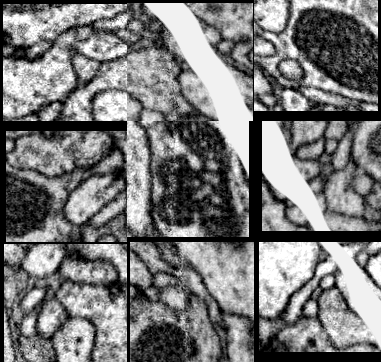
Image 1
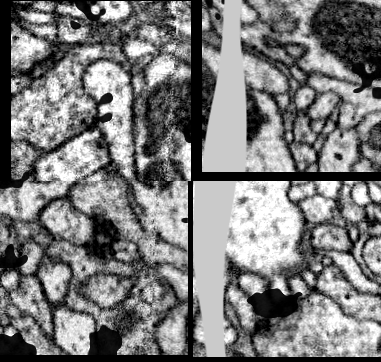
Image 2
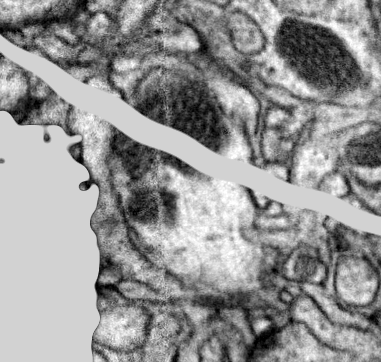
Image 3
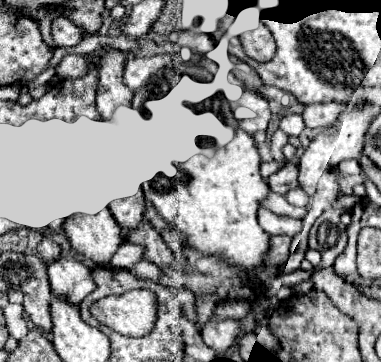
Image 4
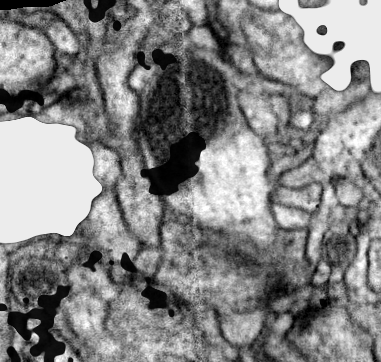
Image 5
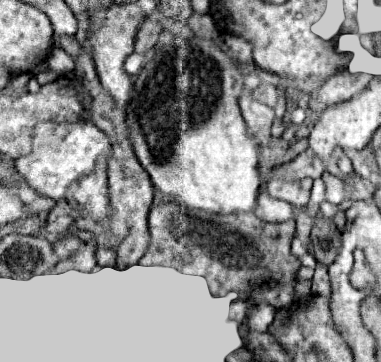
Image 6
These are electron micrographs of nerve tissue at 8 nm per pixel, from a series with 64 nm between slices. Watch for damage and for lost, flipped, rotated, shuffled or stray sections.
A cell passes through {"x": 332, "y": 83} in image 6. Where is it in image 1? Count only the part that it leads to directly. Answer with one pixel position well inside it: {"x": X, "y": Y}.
{"x": 306, "y": 129}

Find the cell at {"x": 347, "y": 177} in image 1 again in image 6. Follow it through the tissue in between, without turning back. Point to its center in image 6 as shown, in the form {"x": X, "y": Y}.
{"x": 352, "y": 124}

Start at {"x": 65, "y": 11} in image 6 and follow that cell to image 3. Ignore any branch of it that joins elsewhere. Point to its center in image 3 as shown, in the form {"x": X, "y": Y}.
{"x": 57, "y": 50}

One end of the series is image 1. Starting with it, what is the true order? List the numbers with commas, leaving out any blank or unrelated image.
1, 2, 3, 4, 5, 6

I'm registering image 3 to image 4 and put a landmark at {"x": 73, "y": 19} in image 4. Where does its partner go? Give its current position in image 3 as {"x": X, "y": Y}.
{"x": 55, "y": 28}

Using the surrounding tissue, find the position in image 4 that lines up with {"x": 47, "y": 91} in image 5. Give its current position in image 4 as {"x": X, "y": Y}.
{"x": 40, "y": 81}

